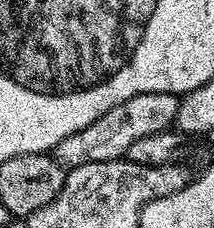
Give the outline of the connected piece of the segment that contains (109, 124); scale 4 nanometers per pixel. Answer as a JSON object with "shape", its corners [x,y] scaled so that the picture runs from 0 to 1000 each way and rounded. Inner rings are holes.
{"shape":[[[673,404],[654,421],[617,421],[617,439],[579,439],[579,456],[505,474],[505,491],[486,491],[467,526],[411,544],[411,561],[374,561],[374,579],[299,596],[299,614],[252,645],[243,684],[313,737],[584,697],[598,649],[617,649],[636,614],[790,575],[813,553],[832,434],[836,417],[785,404]]]}

